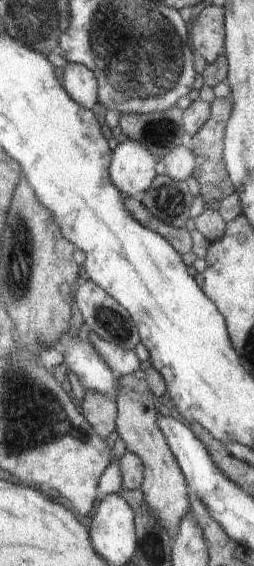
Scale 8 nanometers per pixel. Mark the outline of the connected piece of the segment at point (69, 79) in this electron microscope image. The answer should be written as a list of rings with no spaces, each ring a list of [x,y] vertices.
[[[68,63],[62,74],[61,84],[78,105],[92,111],[97,100],[96,76],[81,63]]]

